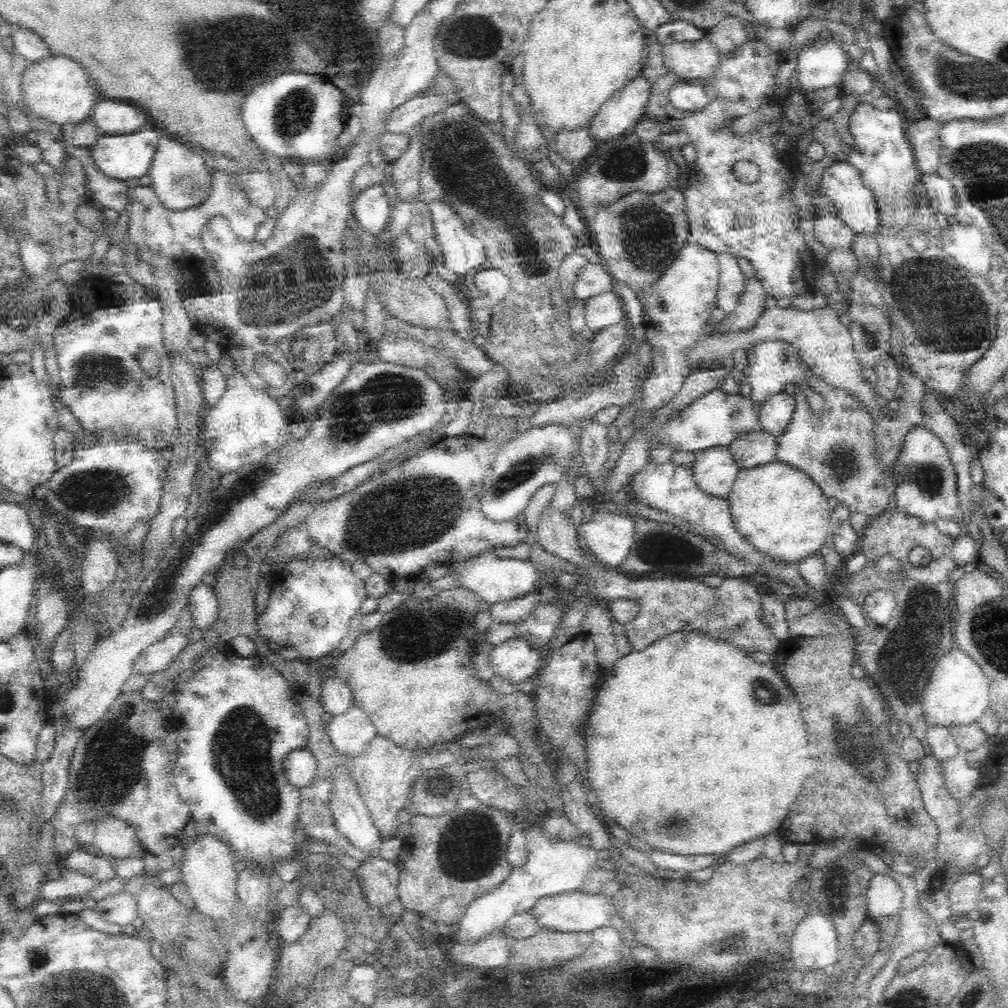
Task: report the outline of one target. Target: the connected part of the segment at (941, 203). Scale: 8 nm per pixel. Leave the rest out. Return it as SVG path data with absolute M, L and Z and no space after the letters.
M936 173L922 174L920 180L925 189L927 207L946 216L954 216L957 212L956 191L949 180L940 178Z

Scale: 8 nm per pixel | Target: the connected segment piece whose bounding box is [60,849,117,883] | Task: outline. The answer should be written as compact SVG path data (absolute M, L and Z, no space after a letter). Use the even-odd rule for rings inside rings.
M77 849L64 857L60 864L65 869L78 872L101 883L117 877L112 861L110 857L95 856Z

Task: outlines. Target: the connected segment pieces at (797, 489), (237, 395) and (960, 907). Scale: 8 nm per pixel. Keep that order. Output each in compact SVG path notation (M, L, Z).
M776 460L757 468L740 469L727 498L732 522L740 536L758 552L770 556L776 565L798 565L804 558L818 553L820 547L824 546L833 523L832 510L828 507L828 499L823 495L822 489L804 472L788 466L789 464Z
M236 370L231 376L227 376L226 385L226 391L220 401L208 407L202 420L202 438L204 438L204 446L208 454L208 464L213 470L220 472L221 476L234 472L236 468L244 467L246 463L259 463L270 451L281 447L291 438L286 431L286 426L288 426L286 414L278 406L277 399L270 398L267 393L252 388L247 378Z
M964 872L948 892L949 907L953 917L964 918L977 909L983 879L978 874Z

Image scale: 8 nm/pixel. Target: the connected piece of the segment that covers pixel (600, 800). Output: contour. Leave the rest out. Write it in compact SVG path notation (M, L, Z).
M696 631L675 632L659 638L640 652L632 650L629 654L620 656L611 672L602 678L594 694L583 738L585 746L580 755L587 761L587 781L600 811L632 833L634 841L645 840L653 849L672 854L726 854L738 845L766 837L774 830L778 831L806 778L806 726L802 722L798 702L794 700L786 681L770 662L758 663L748 652L737 646L712 640Z

